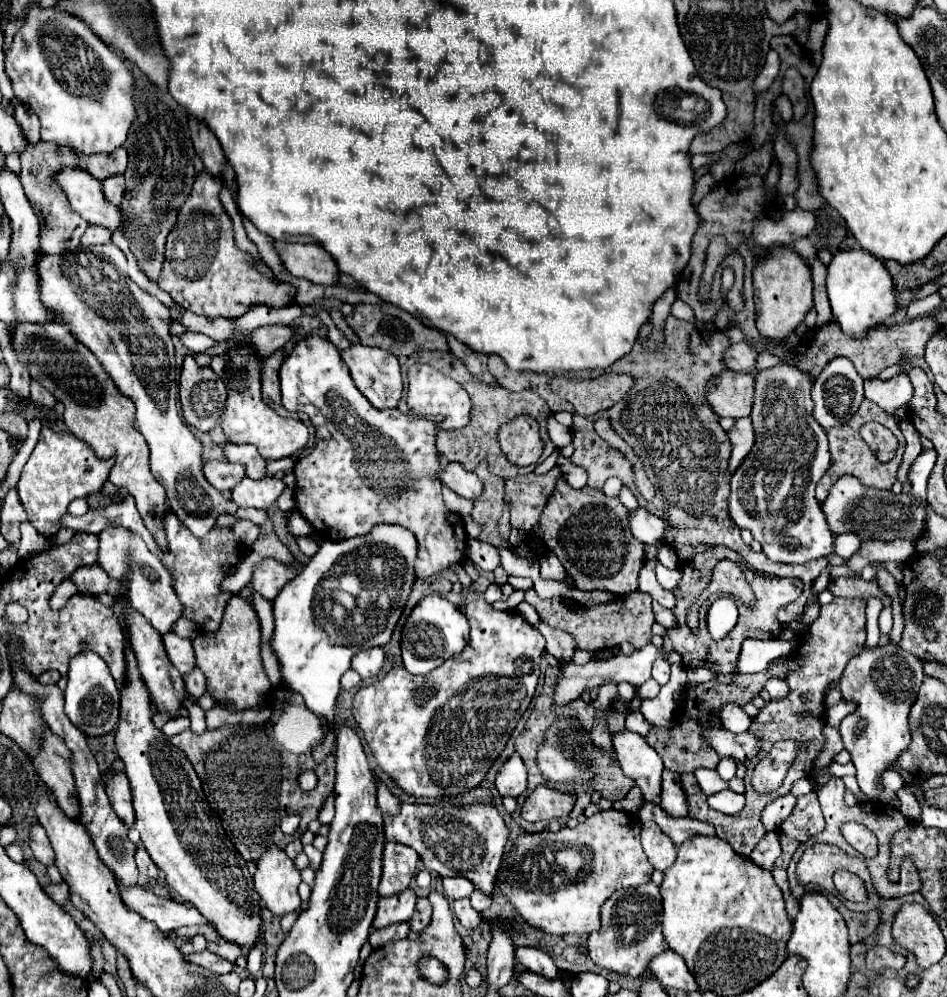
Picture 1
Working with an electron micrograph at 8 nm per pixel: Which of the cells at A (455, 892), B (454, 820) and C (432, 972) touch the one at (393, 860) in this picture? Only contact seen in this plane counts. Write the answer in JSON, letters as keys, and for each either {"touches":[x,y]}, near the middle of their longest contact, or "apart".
{"A":"apart","B":{"touches":[407,845]},"C":"apart"}

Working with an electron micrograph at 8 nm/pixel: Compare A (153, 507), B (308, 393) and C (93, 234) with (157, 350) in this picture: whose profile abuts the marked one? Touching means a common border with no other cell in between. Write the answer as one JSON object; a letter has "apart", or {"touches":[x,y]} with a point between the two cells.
{"A":{"touches":[123,395]},"B":"apart","C":{"touches":[95,244]}}

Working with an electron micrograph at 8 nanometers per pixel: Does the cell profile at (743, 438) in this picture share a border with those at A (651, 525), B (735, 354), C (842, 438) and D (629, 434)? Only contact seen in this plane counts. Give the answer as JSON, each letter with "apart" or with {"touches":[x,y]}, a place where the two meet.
{"A":"apart","B":"apart","C":"apart","D":{"touches":[730,453]}}

